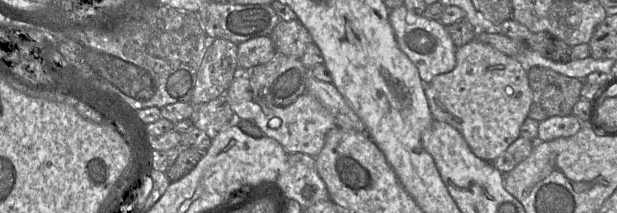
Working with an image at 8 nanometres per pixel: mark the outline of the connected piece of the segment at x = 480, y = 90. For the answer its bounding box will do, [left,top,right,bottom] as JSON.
[425,38,532,162]

